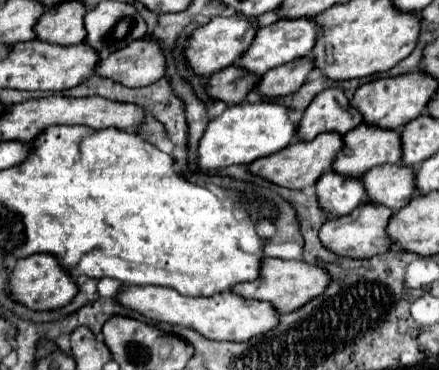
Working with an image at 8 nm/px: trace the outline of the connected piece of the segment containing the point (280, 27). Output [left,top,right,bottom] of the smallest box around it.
[238,18,320,74]

